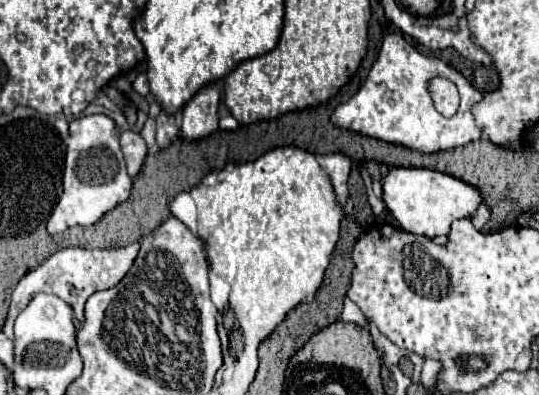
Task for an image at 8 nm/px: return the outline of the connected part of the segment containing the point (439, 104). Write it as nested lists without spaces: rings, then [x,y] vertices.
[[[441,76],[429,80],[429,92],[431,92],[436,110],[439,110],[443,116],[451,118],[457,112],[459,92],[457,92],[457,86],[451,80],[441,78]]]

